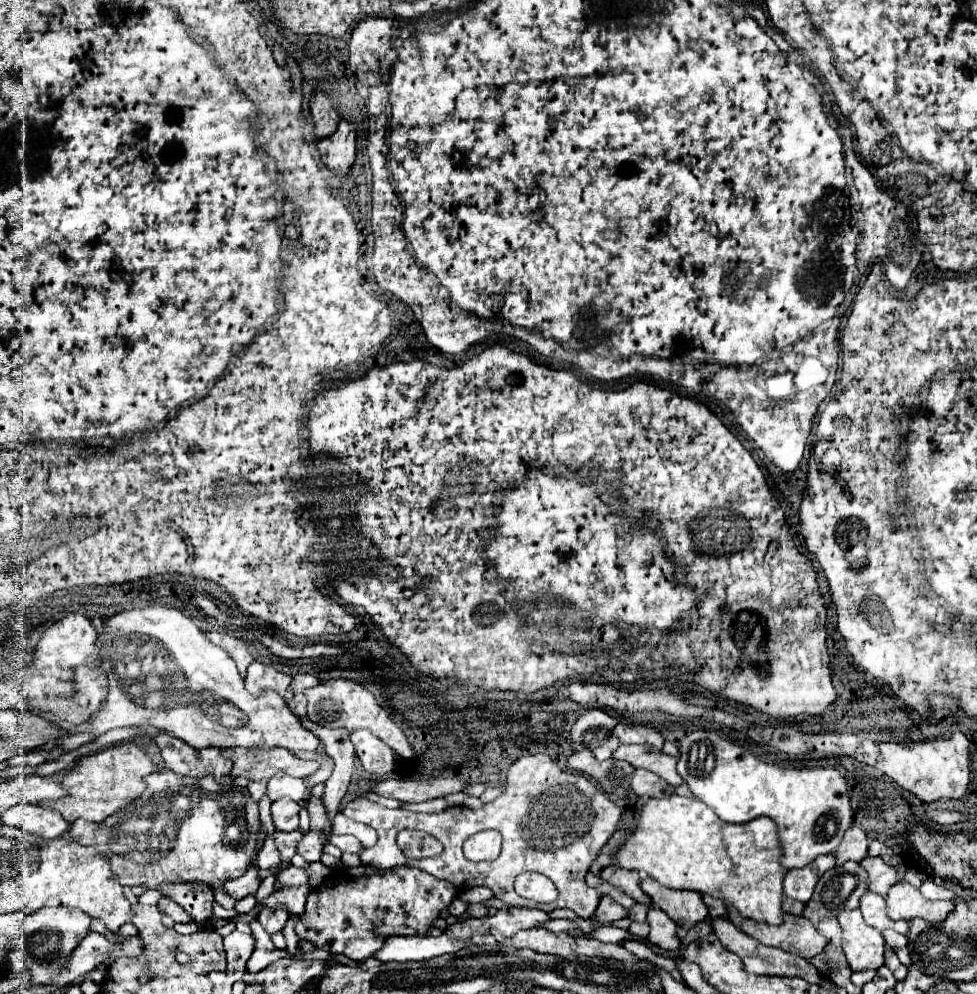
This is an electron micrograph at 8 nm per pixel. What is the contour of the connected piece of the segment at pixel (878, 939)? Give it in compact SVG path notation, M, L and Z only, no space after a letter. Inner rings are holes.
M841 911L839 925L843 929L843 951L853 971L865 969L879 969L883 965L883 951L885 939L883 935L865 925L861 911Z

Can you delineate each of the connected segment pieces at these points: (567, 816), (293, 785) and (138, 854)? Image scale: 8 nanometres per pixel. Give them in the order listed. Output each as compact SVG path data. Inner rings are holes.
M535 753L535 755L525 755L525 757L519 757L519 759L517 759L517 761L515 761L515 763L513 763L513 765L509 767L509 771L507 771L507 779L505 779L505 791L503 791L503 793L501 793L501 795L499 795L499 797L497 797L495 801L491 801L491 803L487 803L487 805L483 805L483 807L479 807L479 809L467 809L467 807L449 807L449 809L445 809L445 811L441 811L441 813L413 813L413 811L405 811L405 809L387 809L387 807L381 807L381 805L377 805L377 803L371 803L371 801L369 801L369 799L365 799L365 797L357 797L357 799L353 799L353 801L349 801L349 803L345 805L345 809L343 809L343 813L345 813L347 817L351 817L353 821L361 821L361 823L365 823L365 825L369 825L369 827L373 827L373 829L377 831L377 835L379 835L379 839L377 839L377 845L375 845L375 847L371 847L371 849L363 849L363 853L359 855L359 857L361 857L361 861L363 861L363 865L373 865L373 867L381 867L381 869L389 869L389 867L395 867L395 865L409 865L409 867L415 867L415 869L421 869L421 871L425 871L425 873L429 873L429 875L433 875L433 877L437 877L437 879L445 879L445 881L449 881L449 883L453 883L453 885L455 885L457 889L471 889L471 887L489 887L489 889L493 891L493 895L495 895L497 899L501 899L503 903L507 903L507 905L515 905L515 907L517 907L517 905L527 905L527 907L537 907L537 909L541 909L541 911L547 911L547 913L549 913L549 911L553 911L553 909L557 909L557 907L565 907L565 909L573 909L573 911L575 911L575 913L577 913L579 917L583 917L583 919L591 919L591 917L593 917L593 913L595 913L595 909L597 909L597 905L599 905L599 899L601 899L601 895L599 895L599 893L597 893L595 889L591 889L591 887L587 887L587 885L585 885L585 875L587 875L587 871L589 871L589 865L591 865L591 861L593 861L595 857L597 857L597 853L599 853L599 849L601 849L601 847L603 847L603 845L607 843L607 839L609 839L609 837L611 837L611 835L615 833L615 829L617 829L617 823L619 823L619 819L621 819L621 809L619 809L619 807L617 807L617 805L615 805L615 803L613 803L613 801L611 801L611 799L609 799L609 797L607 797L605 793L601 793L601 791L599 791L599 789L597 789L597 787L595 787L595 785L593 785L593 783L591 783L591 781L587 779L587 777L583 777L583 775L577 775L577 773L565 773L565 771L561 771L561 769L559 769L559 767L555 765L555 761L553 761L551 757L547 757L545 753ZM401 829L419 829L419 831L425 831L425 833L429 833L429 835L435 835L435 837L437 837L437 839L441 841L441 845L445 847L445 851L443 851L441 855L435 855L435 856L439 856L439 857L435 857L435 859L423 859L423 858L432 858L432 857L407 857L405 853L403 854L408 859L399 859L399 847L397 847L397 833L399 833ZM485 829L499 829L499 831L501 831L501 835L503 835L503 849L501 849L501 855L499 855L499 857L497 857L495 861L485 861L485 863L473 863L473 861L469 861L469 859L465 859L465 855L463 855L463 841L465 841L467 837L471 837L471 835L475 835L475 833L479 833L479 831L485 831ZM523 871L537 871L537 873L543 873L545 877L549 877L549 879L551 879L551 881L555 883L555 887L557 887L557 891L559 891L559 895L557 895L557 901L553 901L553 903L547 903L547 905L545 905L545 903L535 903L535 901L527 901L527 899L523 899L523 897L519 897L519 895L515 893L515 889L513 889L513 881L515 881L515 877L517 877L519 873L523 873Z
M283 771L275 773L267 783L267 797L271 801L277 801L281 797L291 797L293 801L301 803L305 799L305 793L307 793L305 781L299 777L291 777Z
M161 769L157 773L151 773L145 777L145 793L129 803L123 811L117 811L109 815L101 823L89 823L85 819L77 819L71 823L69 833L79 845L91 845L103 857L109 857L113 873L119 877L121 885L147 885L149 889L159 887L161 883L169 881L187 881L187 883L207 883L213 887L215 899L221 907L233 909L235 899L231 899L223 889L223 881L241 877L241 873L247 871L247 863L253 855L253 849L257 845L257 833L259 833L259 807L249 797L247 787L223 787L219 785L211 775L203 779L195 777L183 777L169 769Z

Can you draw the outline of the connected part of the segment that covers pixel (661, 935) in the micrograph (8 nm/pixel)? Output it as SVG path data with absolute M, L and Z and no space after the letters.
M651 907L647 913L647 923L649 923L649 943L661 947L663 951L677 951L681 947L681 941L677 937L677 925L671 921L665 911Z

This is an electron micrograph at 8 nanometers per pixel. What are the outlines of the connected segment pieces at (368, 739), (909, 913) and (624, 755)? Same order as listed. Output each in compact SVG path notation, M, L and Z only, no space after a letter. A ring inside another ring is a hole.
M365 729L353 731L351 741L353 741L355 753L361 759L361 765L367 773L387 775L395 769L395 753L369 731L365 731Z
M897 883L889 889L887 901L887 915L891 919L913 919L921 917L929 923L941 923L953 911L953 901L929 901L909 883Z
M619 745L619 749L613 753L613 759L623 759L637 769L641 767L641 769L653 771L659 777L663 777L667 783L671 783L673 787L683 783L681 775L675 771L677 757L665 755L663 751L651 745Z

